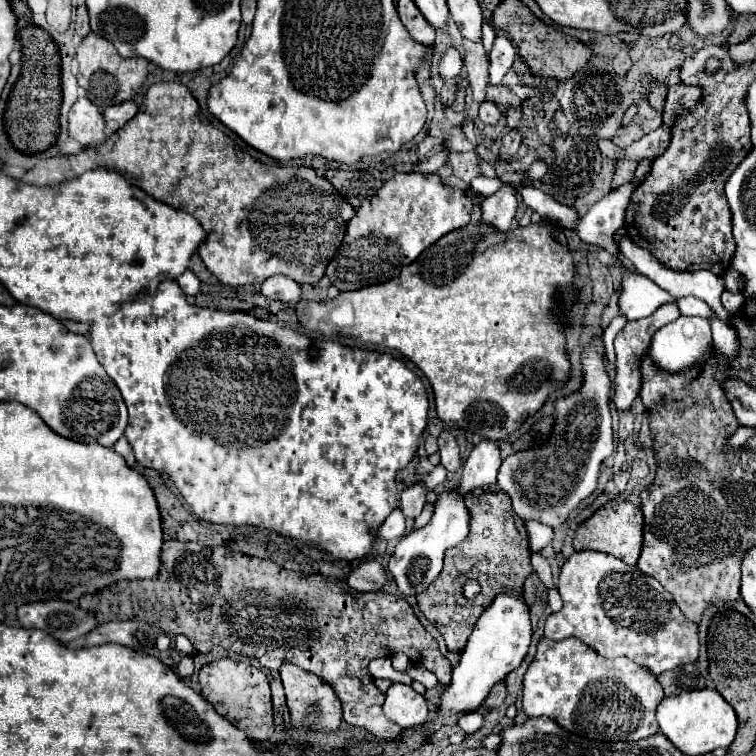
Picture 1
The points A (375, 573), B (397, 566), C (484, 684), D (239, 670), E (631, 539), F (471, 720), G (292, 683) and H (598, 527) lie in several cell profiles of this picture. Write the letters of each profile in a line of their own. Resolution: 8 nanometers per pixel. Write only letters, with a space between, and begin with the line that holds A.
A
B
C
D
E H
F
G

